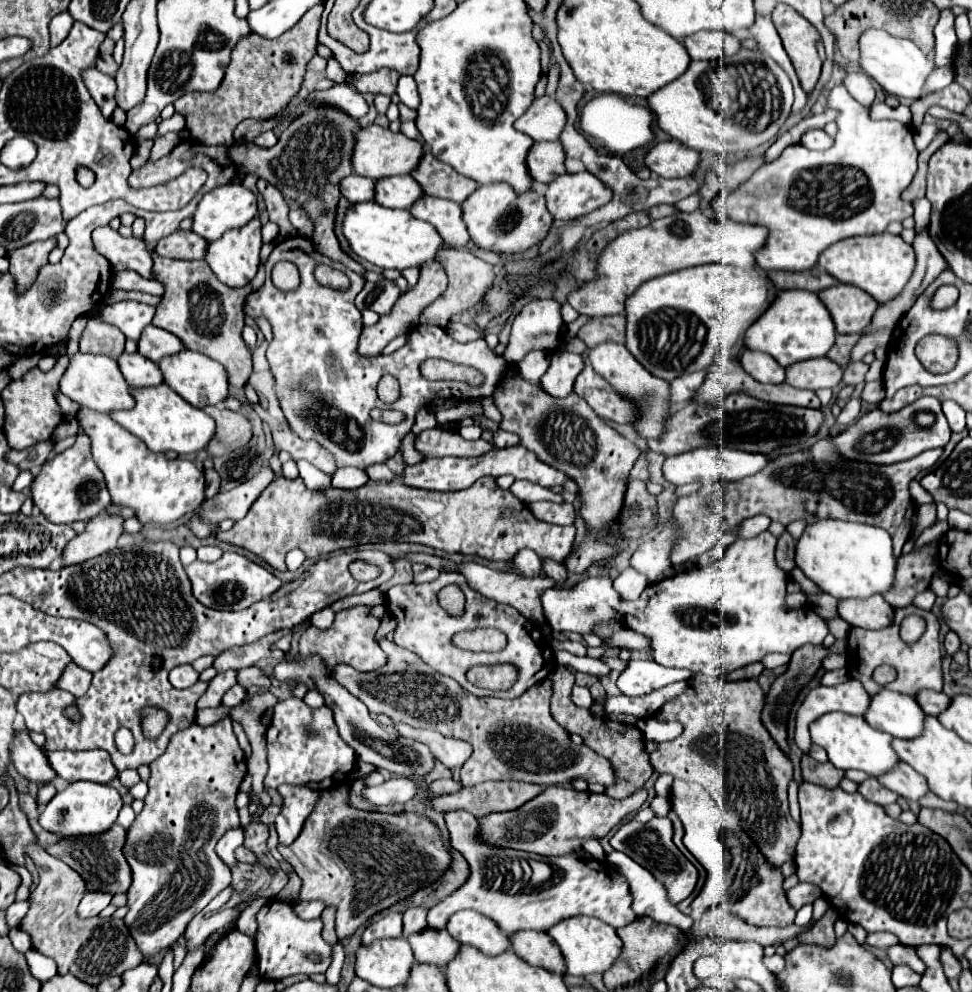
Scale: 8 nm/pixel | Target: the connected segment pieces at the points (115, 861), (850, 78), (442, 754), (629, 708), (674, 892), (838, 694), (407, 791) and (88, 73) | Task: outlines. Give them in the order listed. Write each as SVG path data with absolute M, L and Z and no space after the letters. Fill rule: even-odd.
M113 823L105 833L99 835L81 835L81 837L61 837L57 843L49 845L45 851L55 859L67 863L75 869L83 879L87 891L105 891L105 893L125 893L129 889L129 865L123 857L125 829Z
M863 71L847 73L845 87L863 107L871 107L871 103L875 99L875 87L873 87L873 79L869 79L867 73L863 73Z
M379 715L377 717L381 725L389 725L393 727L399 735L405 735L405 737L411 737L415 741L421 741L425 743L433 753L435 757L449 769L453 767L461 767L463 761L467 761L473 753L473 747L465 741L457 741L457 739L447 739L439 733L433 733L433 731L425 731L425 729L415 729L415 727L409 727L409 725L403 725L403 723L395 723L393 719L385 717L385 715Z
M679 681L679 683L667 685L665 689L659 689L657 693L649 693L645 697L625 697L625 695L605 697L603 707L607 715L609 713L631 713L631 715L645 719L645 717L653 717L667 701L675 699L685 689L687 689L687 683Z
M655 817L649 823L639 823L639 821L627 821L625 825L621 825L615 835L609 839L609 845L615 851L623 851L625 855L629 855L635 863L639 863L641 867L645 867L647 871L651 871L651 875L661 881L667 889L667 897L671 903L679 903L685 897L691 895L691 891L695 889L697 883L697 869L683 857L683 853L673 845L671 841L673 835L673 827L671 821L667 817Z
M847 679L841 685L835 687L825 687L819 685L811 689L801 703L795 723L797 725L809 725L815 717L821 717L823 713L829 711L843 711L851 715L863 715L865 709L869 707L869 695L865 693L863 685L857 679Z
M393 777L387 779L385 783L377 785L377 787L365 787L363 799L375 807L383 807L383 805L395 805L395 803L407 803L417 795L419 787L415 785L415 781L409 777Z
M90 68L82 73L82 80L91 93L91 97L95 99L95 103L99 105L99 109L103 111L105 117L109 117L109 109L115 109L115 79L98 71L96 68Z

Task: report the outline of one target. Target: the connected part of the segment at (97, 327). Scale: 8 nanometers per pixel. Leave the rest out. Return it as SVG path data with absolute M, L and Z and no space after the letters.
M93 305L91 309L91 317L87 327L81 333L79 339L79 349L81 353L101 353L101 355L109 355L109 357L119 357L125 349L125 335L115 327L115 325L107 325L105 321L99 319L103 305Z

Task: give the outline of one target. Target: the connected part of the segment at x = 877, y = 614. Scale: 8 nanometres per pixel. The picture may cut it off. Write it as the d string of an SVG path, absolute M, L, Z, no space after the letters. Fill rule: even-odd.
M871 595L867 599L843 599L837 603L837 613L853 627L863 629L883 629L893 621L893 607L881 595Z

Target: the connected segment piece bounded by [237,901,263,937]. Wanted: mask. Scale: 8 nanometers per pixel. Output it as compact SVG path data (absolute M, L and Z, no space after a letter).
M253 901L249 907L245 907L245 911L241 913L239 921L237 921L237 929L249 937L253 937L253 931L257 929L257 923L255 923L255 913L259 911L259 907L263 905L263 901Z

